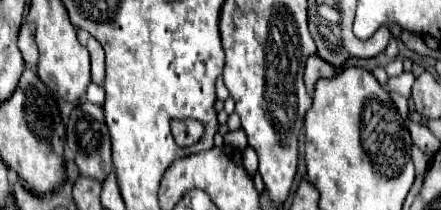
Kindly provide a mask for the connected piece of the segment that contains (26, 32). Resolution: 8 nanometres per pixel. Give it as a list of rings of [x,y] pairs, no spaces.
[[[22,23],[20,29],[20,39],[18,39],[18,47],[22,51],[24,63],[26,67],[30,67],[32,71],[36,71],[36,61],[38,61],[38,49],[36,49],[36,41],[34,41],[34,27],[30,23]]]

